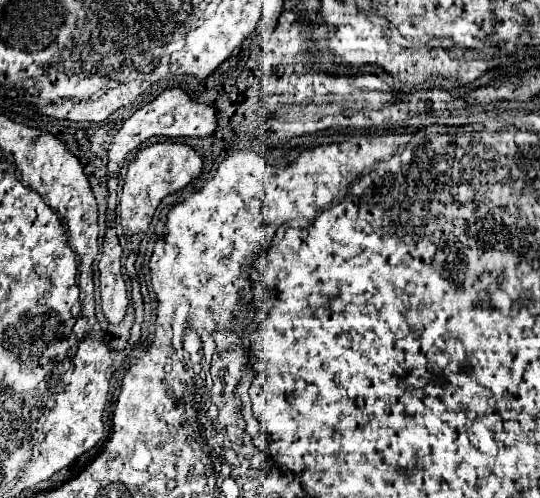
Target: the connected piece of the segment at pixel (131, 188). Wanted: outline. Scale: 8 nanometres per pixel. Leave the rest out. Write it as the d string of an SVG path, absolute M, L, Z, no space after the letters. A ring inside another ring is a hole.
M154 143L154 145L148 145L148 147L140 149L136 153L134 161L128 165L122 195L120 195L120 225L124 229L128 253L132 253L132 255L126 257L126 267L128 267L132 287L131 300L135 308L135 322L129 339L129 344L132 347L141 337L141 324L144 319L143 298L138 282L139 278L136 269L134 269L134 261L136 261L140 241L144 239L144 233L146 233L160 201L166 195L176 193L182 187L186 187L192 179L196 179L200 175L200 171L202 171L202 159L198 157L198 153L194 149L190 149L188 145L182 145L182 143Z

